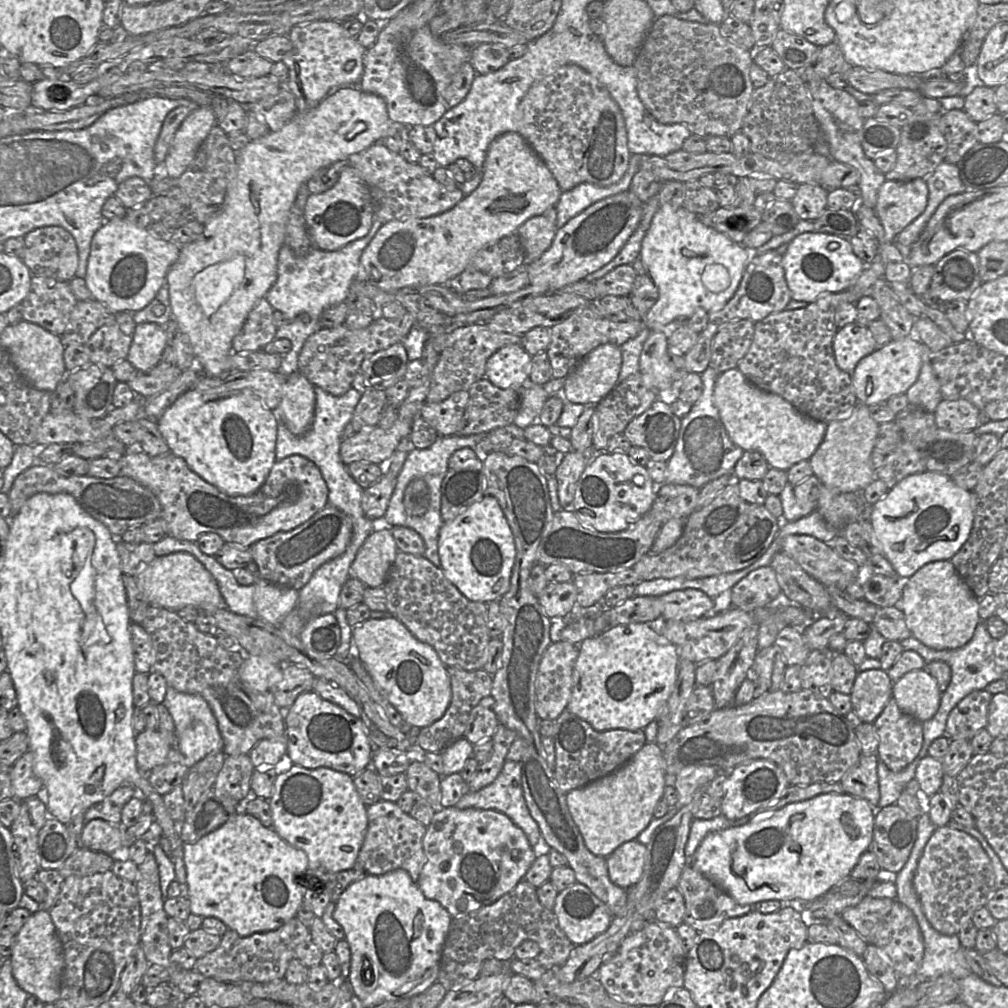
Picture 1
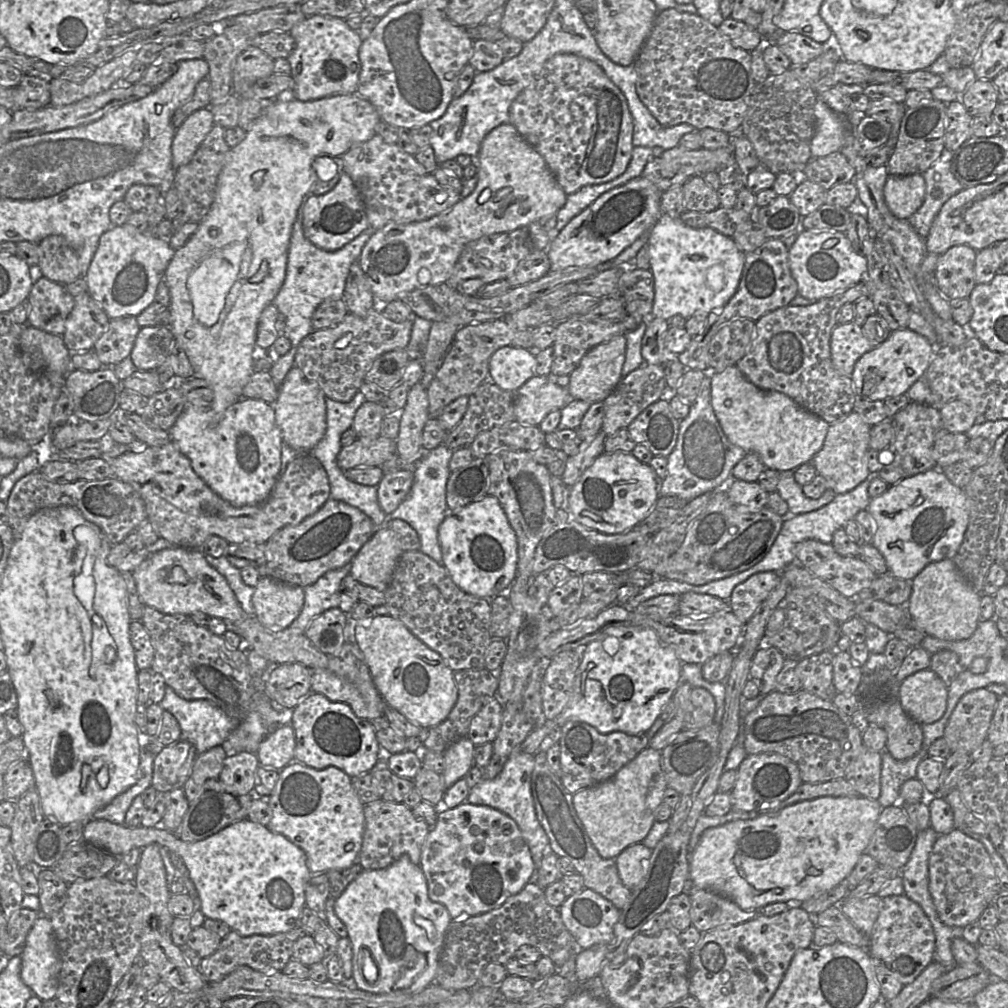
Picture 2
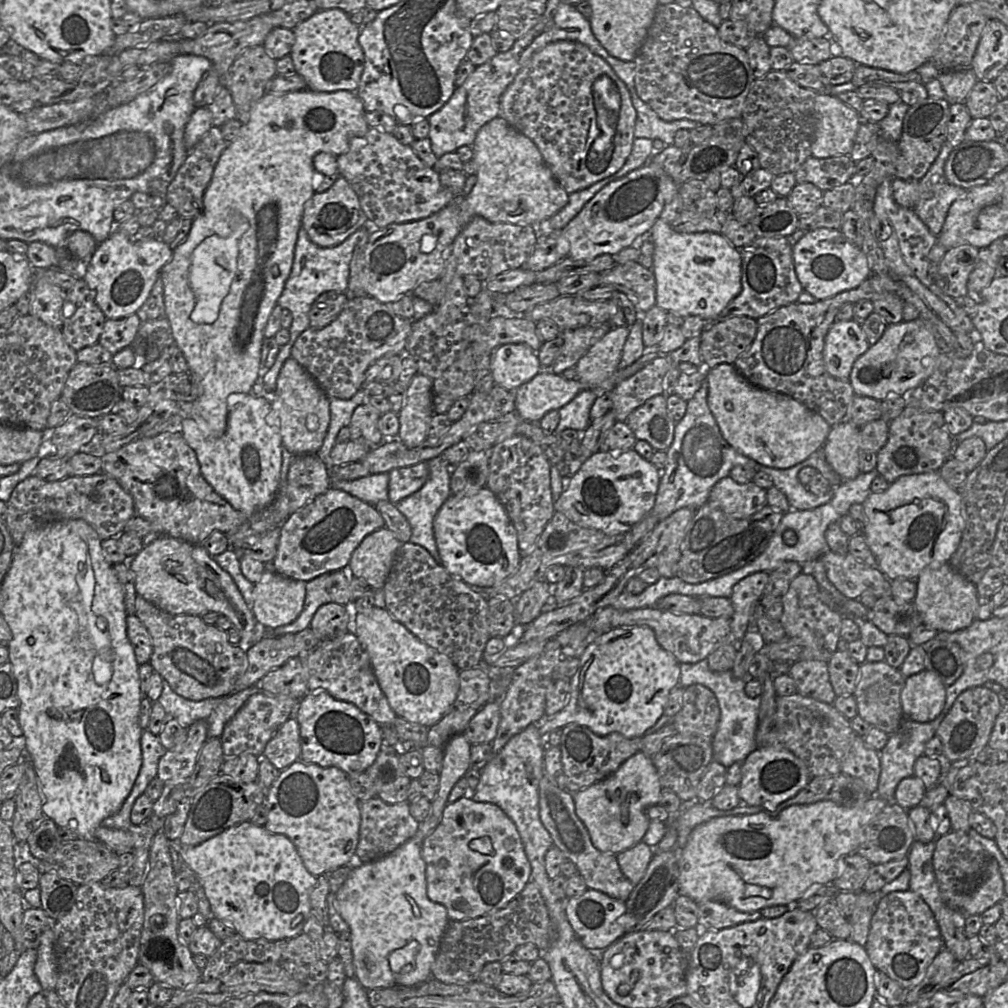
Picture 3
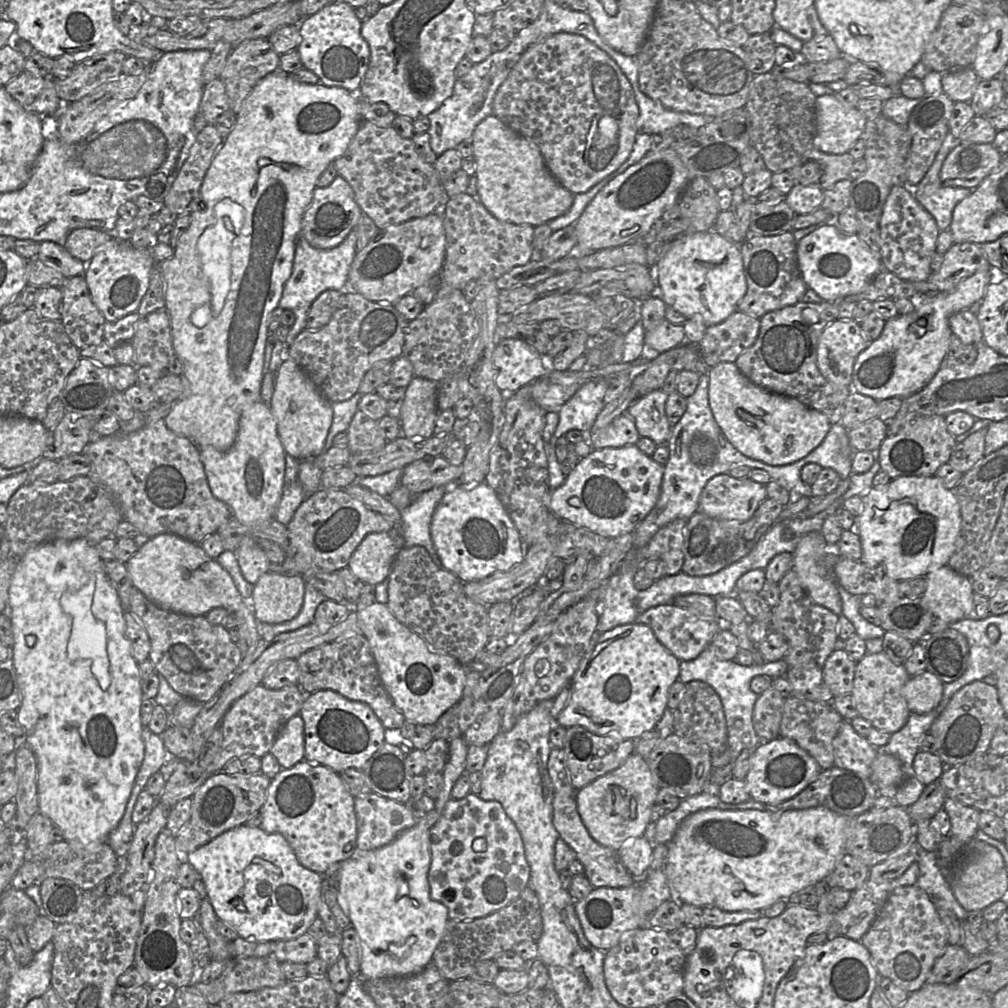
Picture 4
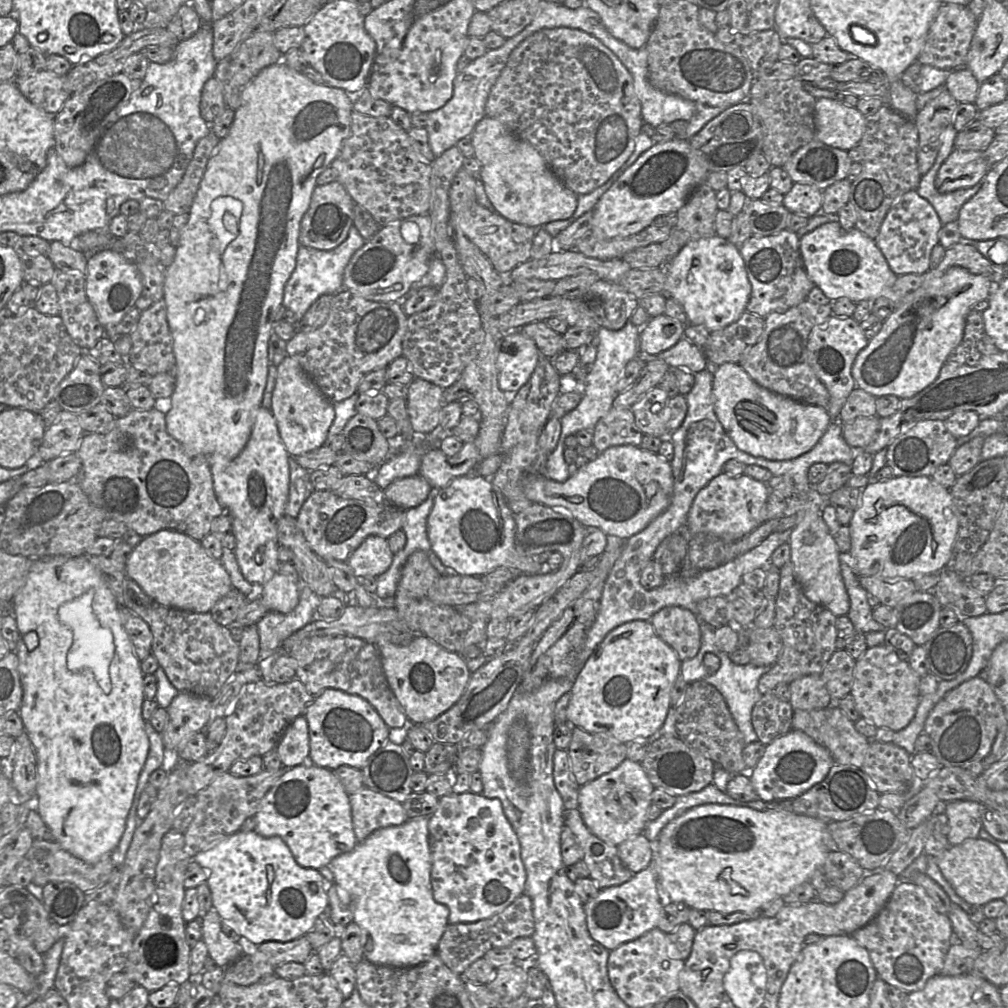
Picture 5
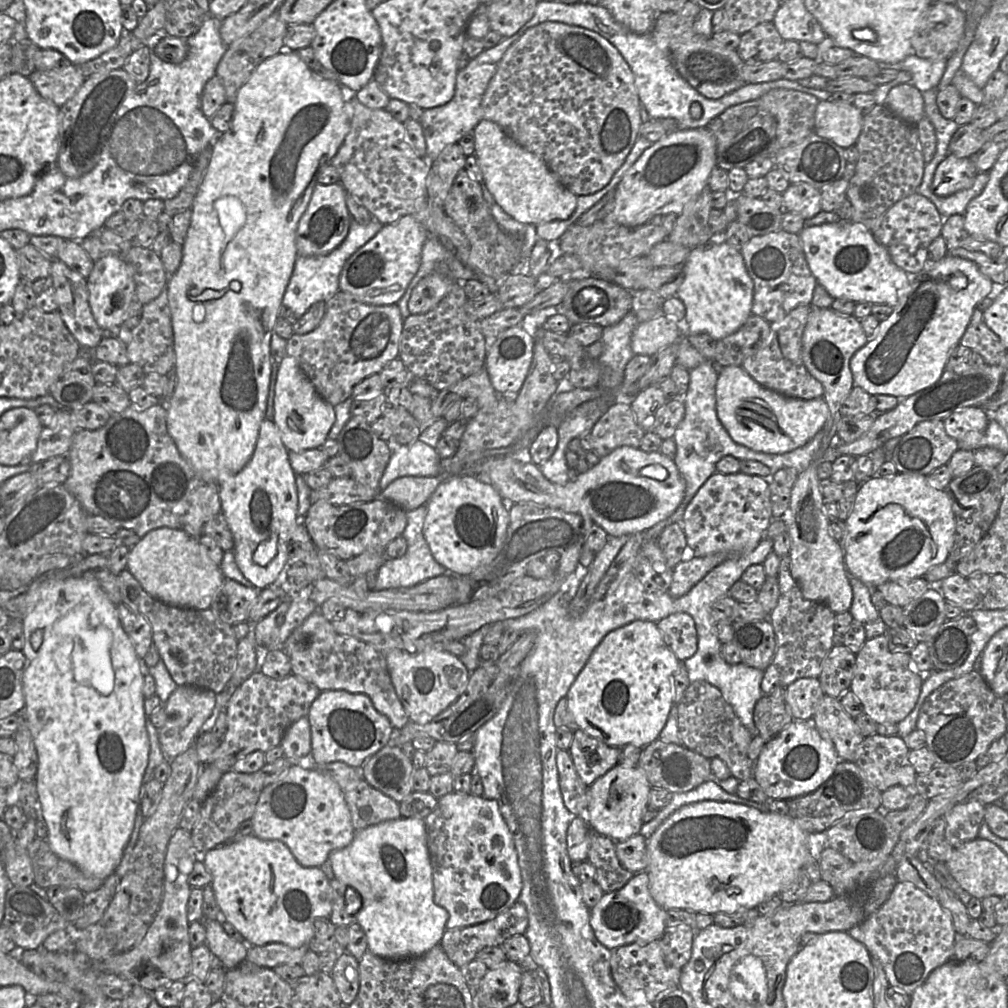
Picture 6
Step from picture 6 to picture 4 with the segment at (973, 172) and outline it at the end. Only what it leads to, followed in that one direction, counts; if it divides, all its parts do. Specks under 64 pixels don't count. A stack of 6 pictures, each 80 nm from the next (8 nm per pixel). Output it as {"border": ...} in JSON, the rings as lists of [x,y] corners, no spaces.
{"border":[[[958,143],[947,155],[941,168],[944,186],[975,189],[1001,164],[1003,155],[993,143]]]}

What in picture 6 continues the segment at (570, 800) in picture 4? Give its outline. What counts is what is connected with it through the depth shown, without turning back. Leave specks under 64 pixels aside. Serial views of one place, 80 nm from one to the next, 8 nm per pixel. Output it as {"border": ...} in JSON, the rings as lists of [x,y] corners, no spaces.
{"border":[[[590,828],[587,861],[595,867],[595,882],[605,893],[621,889],[634,876],[618,860],[615,843]]]}

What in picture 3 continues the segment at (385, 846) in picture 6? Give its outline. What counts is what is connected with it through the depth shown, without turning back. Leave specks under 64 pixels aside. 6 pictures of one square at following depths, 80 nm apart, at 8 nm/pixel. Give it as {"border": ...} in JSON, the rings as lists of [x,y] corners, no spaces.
{"border":[[[463,733],[453,736],[446,743],[439,774],[439,789],[431,802],[427,817],[419,823],[416,834],[390,854],[355,867],[335,895],[335,907],[348,924],[351,933],[354,977],[366,990],[394,986],[413,987],[432,978],[432,965],[450,920],[447,908],[441,903],[431,901],[427,896],[426,864],[421,850],[424,839],[439,825],[452,788],[470,768],[470,749],[471,743]]]}

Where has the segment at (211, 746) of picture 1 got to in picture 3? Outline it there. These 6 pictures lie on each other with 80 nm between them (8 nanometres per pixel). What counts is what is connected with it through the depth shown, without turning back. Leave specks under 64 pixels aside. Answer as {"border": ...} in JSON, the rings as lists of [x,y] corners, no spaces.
{"border":[[[163,679],[162,684],[162,693],[157,702],[168,717],[176,718],[186,729],[198,720],[205,720],[208,738],[221,738],[226,723],[250,696],[261,691],[259,685],[254,685],[226,697],[192,701],[175,693],[166,680]]]}

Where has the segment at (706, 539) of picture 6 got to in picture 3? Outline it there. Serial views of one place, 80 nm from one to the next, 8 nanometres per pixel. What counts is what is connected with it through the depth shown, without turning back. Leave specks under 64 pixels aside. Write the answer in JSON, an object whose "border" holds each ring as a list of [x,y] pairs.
{"border":[[[729,475],[713,486],[708,501],[733,518],[748,518],[767,504],[767,491],[754,481],[739,483]]]}

